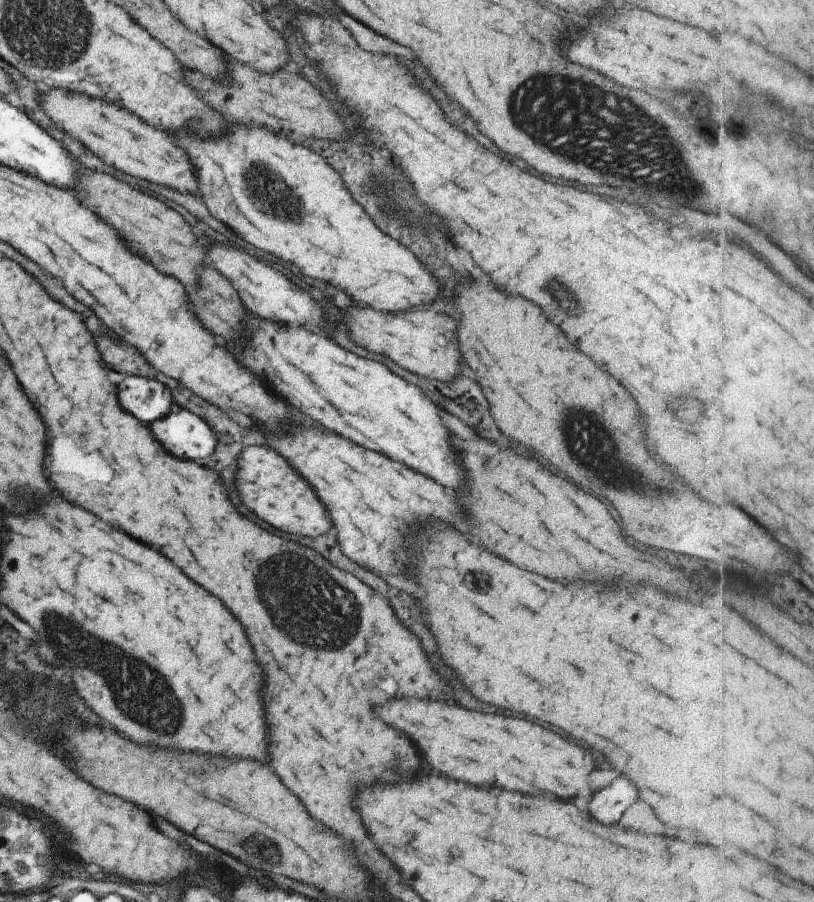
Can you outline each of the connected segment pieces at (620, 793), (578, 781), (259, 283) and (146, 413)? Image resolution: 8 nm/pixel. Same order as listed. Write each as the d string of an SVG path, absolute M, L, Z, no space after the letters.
M615 778L607 788L595 792L591 802L587 804L587 814L597 820L599 824L615 824L625 808L637 798L635 788L629 784L627 778Z
M395 698L385 704L375 706L377 718L381 718L385 724L393 726L395 730L405 732L415 748L427 760L427 764L435 770L439 770L445 776L453 776L455 780L469 782L473 786L499 786L505 790L515 790L515 792L525 792L525 794L535 794L535 792L545 792L553 794L561 800L567 800L571 796L587 796L587 772L593 770L593 758L583 752L579 746L563 740L555 732L549 732L547 728L523 720L523 718L511 718L511 716L501 716L501 714L479 714L473 710L465 710L463 706L455 704L445 704L443 700L435 698Z
M207 238L209 246L204 252L205 264L211 264L222 275L226 277L229 284L239 295L245 311L253 312L259 318L269 318L273 322L283 322L283 324L297 324L301 326L321 326L321 308L307 296L307 292L299 290L295 284L291 284L285 276L275 272L272 267L257 259L248 249L238 249L227 243L217 243L213 239Z
M125 376L121 380L117 386L117 402L139 422L164 417L176 406L171 404L171 394L163 384L139 376Z

